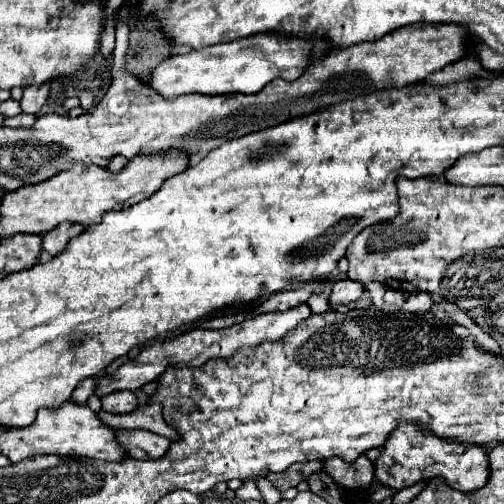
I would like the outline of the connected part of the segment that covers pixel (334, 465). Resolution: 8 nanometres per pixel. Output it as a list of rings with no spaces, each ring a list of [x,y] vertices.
[[[360,455],[354,463],[346,463],[340,457],[324,461],[324,471],[342,487],[350,491],[366,491],[374,479],[374,465],[366,455]]]

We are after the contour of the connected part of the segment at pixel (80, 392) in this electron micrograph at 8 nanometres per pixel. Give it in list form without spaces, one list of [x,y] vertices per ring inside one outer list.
[[[92,377],[86,379],[84,383],[80,381],[80,383],[78,383],[78,387],[76,387],[76,389],[74,389],[74,393],[72,393],[72,399],[74,399],[76,403],[80,403],[80,405],[82,405],[82,403],[86,403],[89,397],[93,395],[96,383],[96,379]]]

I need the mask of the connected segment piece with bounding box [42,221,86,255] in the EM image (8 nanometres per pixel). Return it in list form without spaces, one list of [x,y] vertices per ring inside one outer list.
[[[66,221],[64,225],[58,225],[52,233],[44,233],[44,251],[48,251],[50,255],[58,255],[64,251],[64,247],[68,245],[70,239],[78,237],[82,231],[86,229],[86,225],[80,225],[80,223],[70,223]]]

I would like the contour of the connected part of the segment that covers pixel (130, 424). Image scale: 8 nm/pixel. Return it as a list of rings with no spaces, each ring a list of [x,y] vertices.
[[[160,403],[140,405],[134,413],[128,413],[128,415],[110,415],[106,411],[100,411],[100,419],[114,429],[146,429],[146,431],[160,433],[170,441],[178,439],[178,431],[162,419]]]

